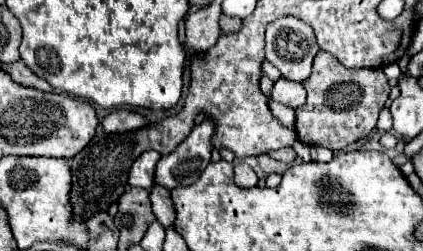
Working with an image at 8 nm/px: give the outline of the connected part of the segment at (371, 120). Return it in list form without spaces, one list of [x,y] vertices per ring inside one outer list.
[[[320,50],[312,64],[312,74],[304,80],[308,100],[296,112],[296,134],[306,144],[340,150],[358,138],[366,138],[376,122],[378,114],[390,98],[388,78],[380,68],[374,70],[348,70],[330,52]]]

